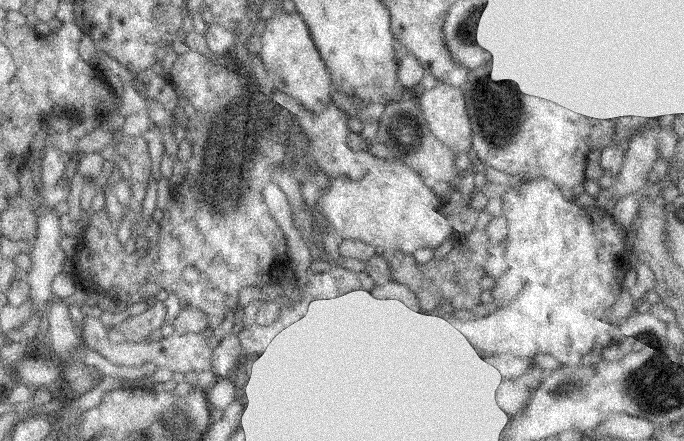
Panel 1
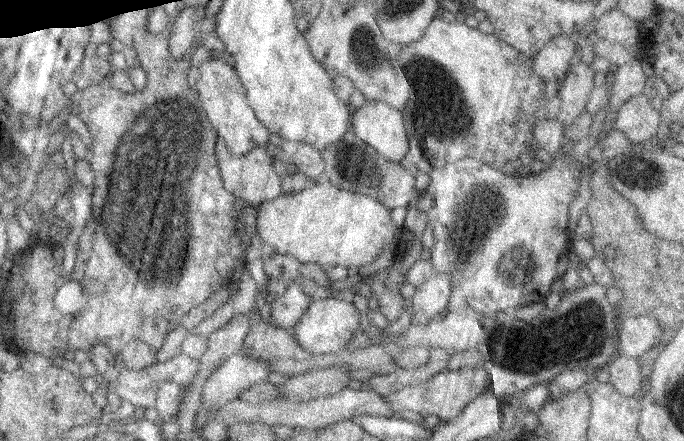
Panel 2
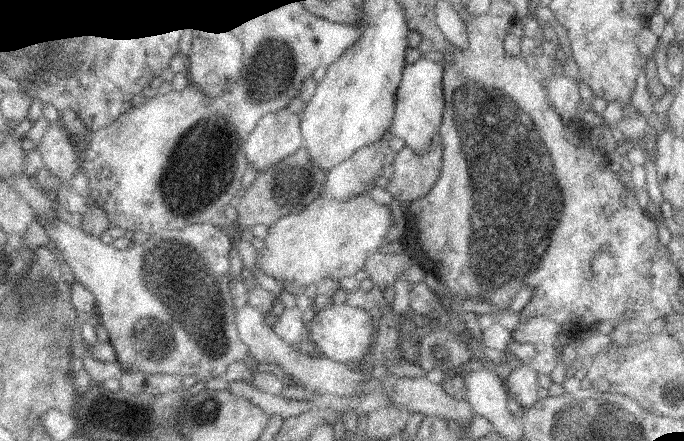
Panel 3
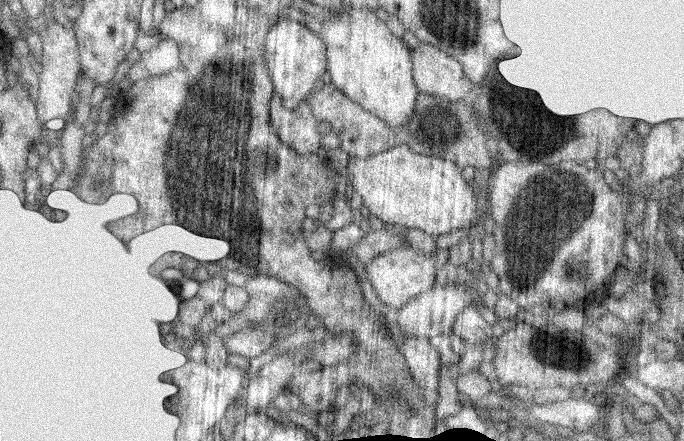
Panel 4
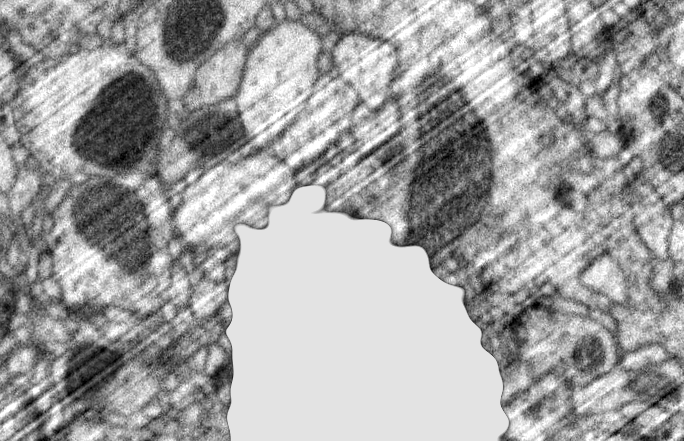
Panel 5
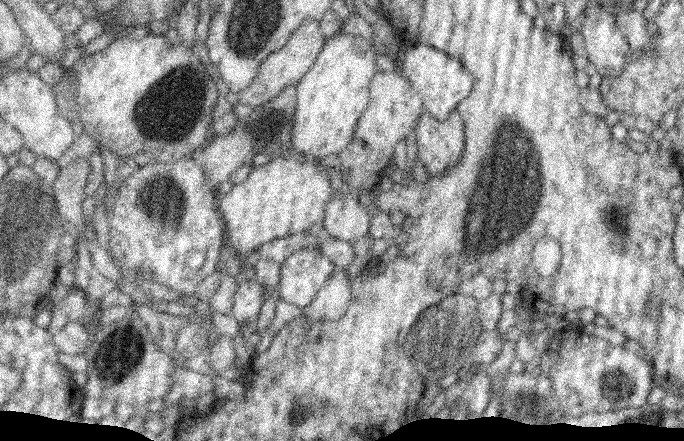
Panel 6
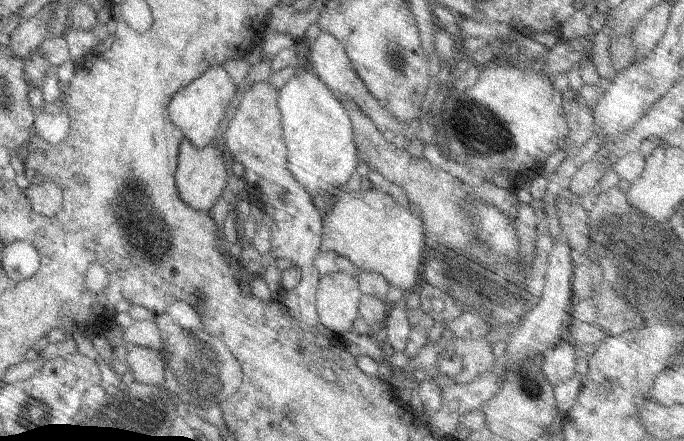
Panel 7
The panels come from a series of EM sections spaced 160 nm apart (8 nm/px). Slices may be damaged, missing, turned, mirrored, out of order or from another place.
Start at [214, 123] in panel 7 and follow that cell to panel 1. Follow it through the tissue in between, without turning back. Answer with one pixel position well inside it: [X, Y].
[290, 59]

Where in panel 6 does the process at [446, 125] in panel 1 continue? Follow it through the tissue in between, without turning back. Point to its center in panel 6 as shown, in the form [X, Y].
[289, 64]

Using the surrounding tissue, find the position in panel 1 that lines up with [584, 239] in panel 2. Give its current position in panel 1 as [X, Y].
[644, 277]

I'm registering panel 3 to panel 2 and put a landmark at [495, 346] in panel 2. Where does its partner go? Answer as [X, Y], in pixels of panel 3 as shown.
[185, 411]

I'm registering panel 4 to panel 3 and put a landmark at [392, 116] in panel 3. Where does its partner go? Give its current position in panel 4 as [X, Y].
[321, 64]

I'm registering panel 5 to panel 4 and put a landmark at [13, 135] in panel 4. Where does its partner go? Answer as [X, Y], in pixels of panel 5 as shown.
[647, 114]

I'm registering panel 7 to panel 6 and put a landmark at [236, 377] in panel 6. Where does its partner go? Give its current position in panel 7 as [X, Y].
[402, 400]

